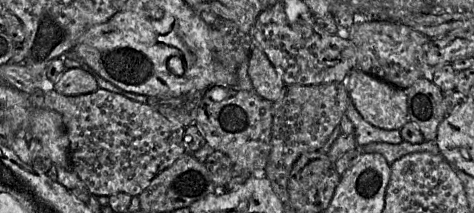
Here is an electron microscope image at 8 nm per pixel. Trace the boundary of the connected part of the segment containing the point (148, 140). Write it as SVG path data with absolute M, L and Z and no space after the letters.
M53 89L45 92L43 107L61 114L69 138L70 167L95 196L120 192L139 196L159 173L187 153L183 143L185 128L179 123L170 121L147 103L136 102L105 89L76 96L66 96Z

